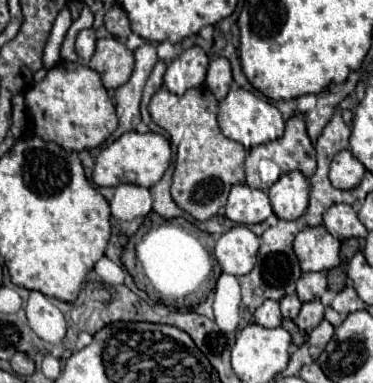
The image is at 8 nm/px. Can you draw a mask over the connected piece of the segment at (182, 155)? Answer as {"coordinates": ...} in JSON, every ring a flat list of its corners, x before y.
{"coordinates":[[205,85,197,89,187,89,181,97,161,87,149,103,149,113,151,119,171,135,171,141,177,143,177,161,171,185,171,195,175,203,197,221,211,219,227,203,231,185,245,183,243,161,247,155,241,143,231,141,221,133,217,125,215,95,211,95]]}

